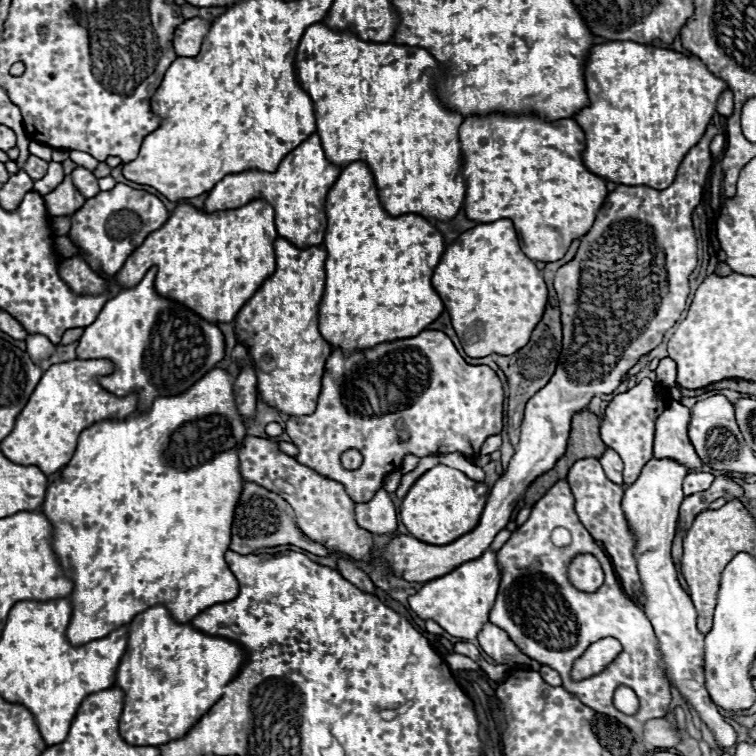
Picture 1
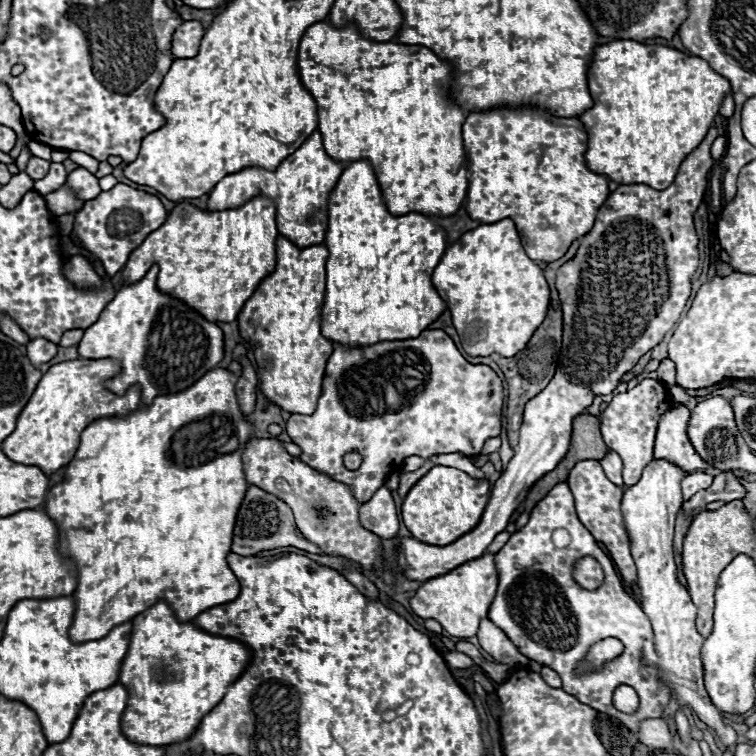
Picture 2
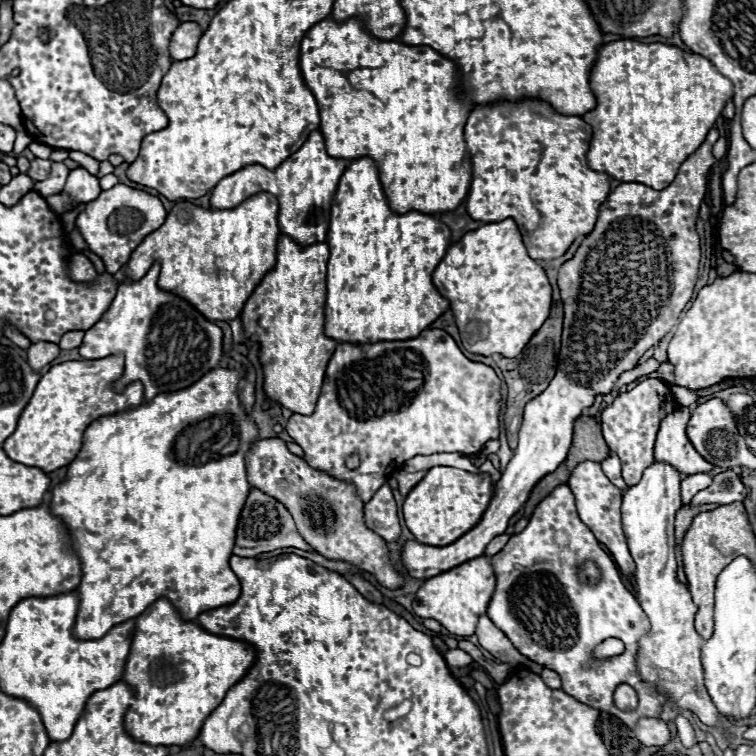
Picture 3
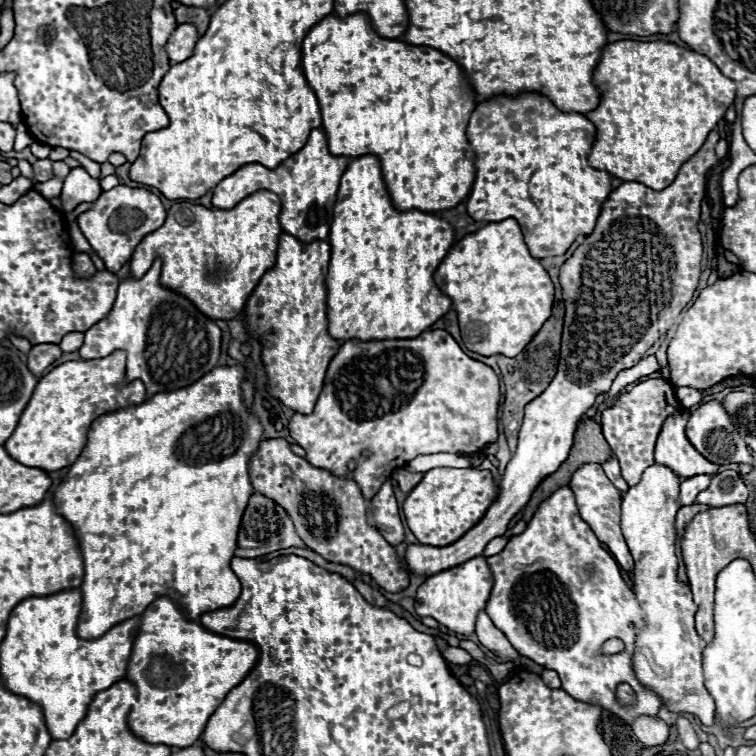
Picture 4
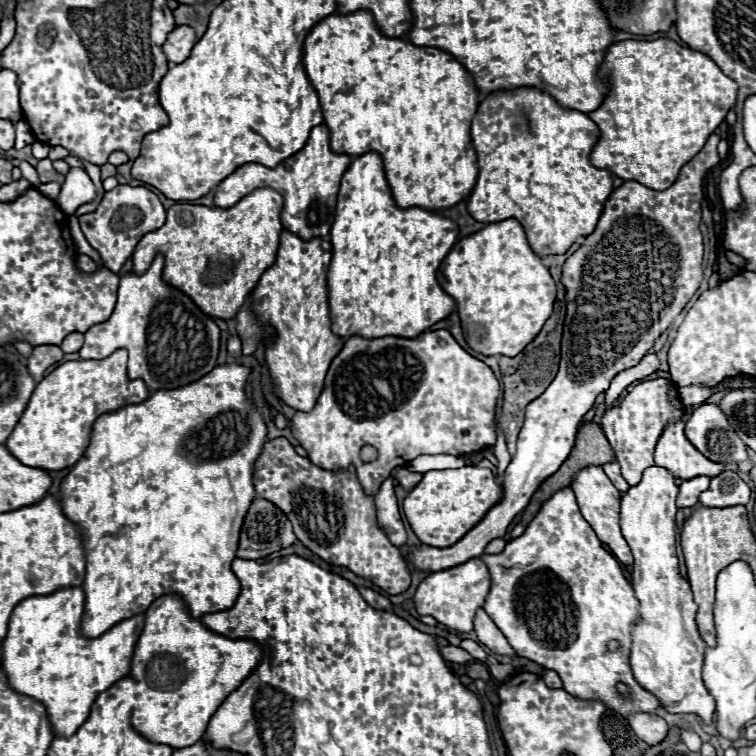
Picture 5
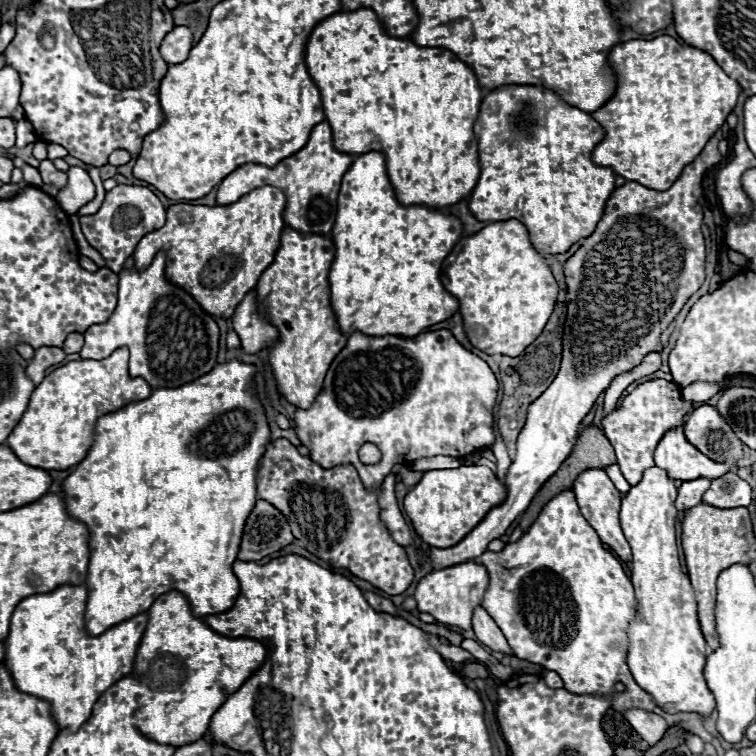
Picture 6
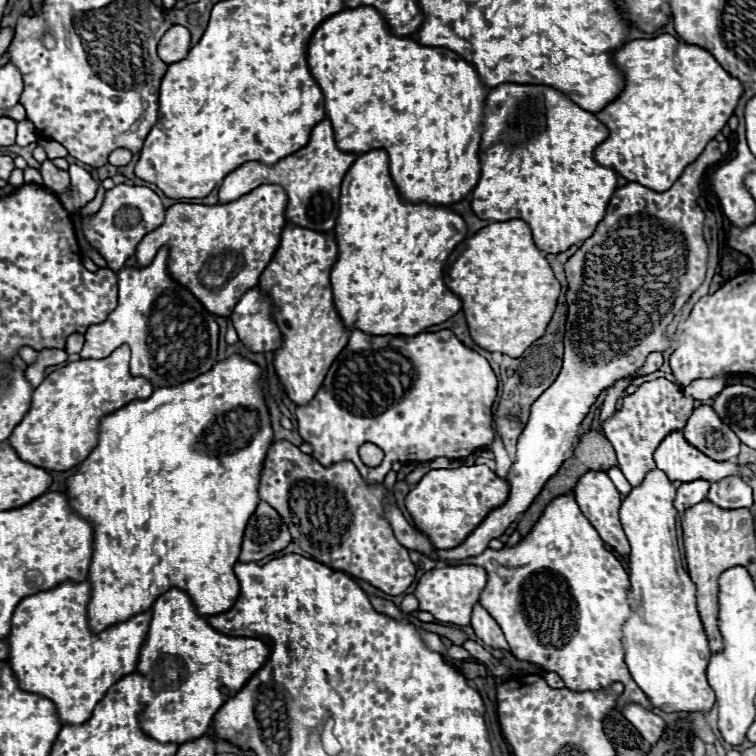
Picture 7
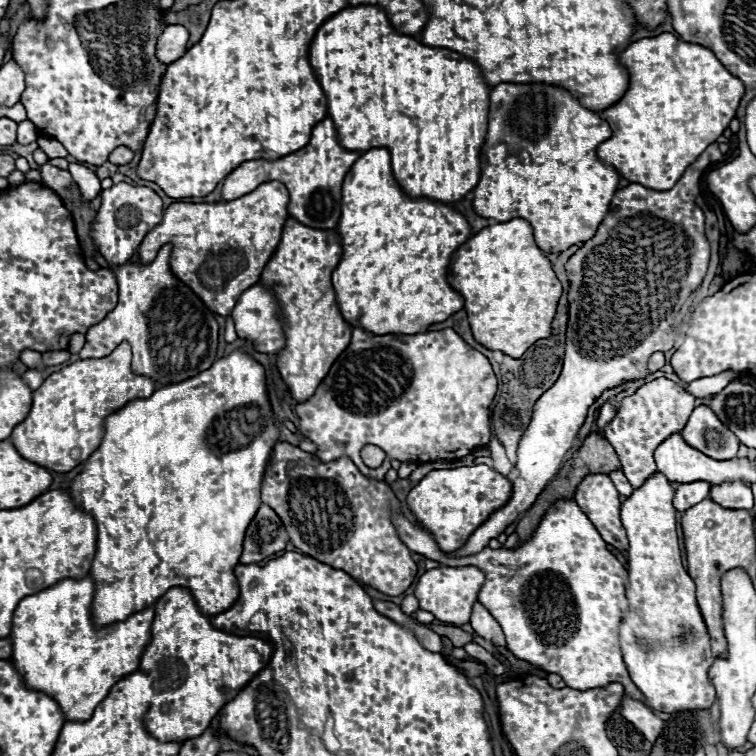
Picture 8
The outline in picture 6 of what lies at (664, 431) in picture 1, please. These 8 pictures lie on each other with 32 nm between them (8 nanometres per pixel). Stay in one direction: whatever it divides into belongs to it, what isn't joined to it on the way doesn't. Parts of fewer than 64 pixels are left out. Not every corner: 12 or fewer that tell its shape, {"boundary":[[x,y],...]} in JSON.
{"boundary":[[670,428],[656,446],[658,468],[674,480],[710,480],[732,472],[728,462],[702,456]]}

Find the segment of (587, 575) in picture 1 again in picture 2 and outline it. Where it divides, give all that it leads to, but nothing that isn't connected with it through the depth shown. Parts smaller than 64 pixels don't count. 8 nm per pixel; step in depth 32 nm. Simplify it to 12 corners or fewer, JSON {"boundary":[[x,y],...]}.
{"boundary":[[584,556],[572,566],[572,578],[584,590],[596,590],[600,564]]}

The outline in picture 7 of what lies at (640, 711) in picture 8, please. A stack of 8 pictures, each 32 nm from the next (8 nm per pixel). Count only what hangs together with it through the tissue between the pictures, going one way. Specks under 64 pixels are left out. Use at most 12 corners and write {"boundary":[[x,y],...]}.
{"boundary":[[626,706],[622,714],[650,744],[656,744],[666,722],[654,712]]}

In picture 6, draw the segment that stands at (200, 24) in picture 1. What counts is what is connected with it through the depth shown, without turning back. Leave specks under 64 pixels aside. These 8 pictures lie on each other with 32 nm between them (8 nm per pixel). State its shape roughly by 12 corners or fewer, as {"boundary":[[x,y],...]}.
{"boundary":[[174,26],[162,42],[168,64],[188,58],[194,34],[188,26]]}

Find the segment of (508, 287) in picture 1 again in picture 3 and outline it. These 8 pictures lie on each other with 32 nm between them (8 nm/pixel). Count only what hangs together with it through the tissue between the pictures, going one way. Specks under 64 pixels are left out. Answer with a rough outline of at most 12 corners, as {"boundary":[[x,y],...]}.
{"boundary":[[512,218],[466,232],[432,280],[462,346],[518,356],[552,286]]}

